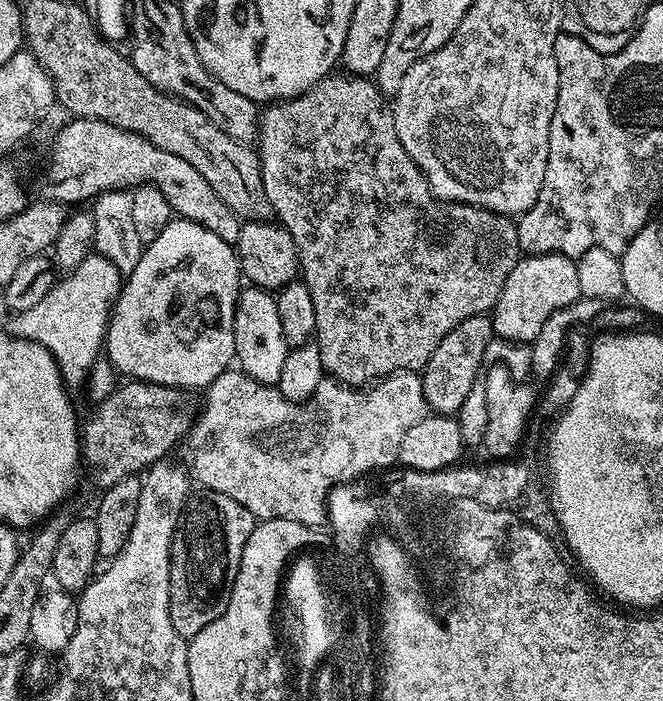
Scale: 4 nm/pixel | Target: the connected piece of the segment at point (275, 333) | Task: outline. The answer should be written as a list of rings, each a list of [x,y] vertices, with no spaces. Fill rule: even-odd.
[[[244,286],[236,299],[236,317],[234,318],[235,363],[239,371],[245,372],[263,384],[276,386],[286,360],[289,346],[282,334],[282,322],[278,322],[276,297],[267,288]]]

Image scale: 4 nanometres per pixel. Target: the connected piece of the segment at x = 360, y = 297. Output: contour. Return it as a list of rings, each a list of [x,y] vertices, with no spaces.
[[[329,74],[324,76],[314,86],[310,86],[310,90],[306,90],[300,96],[294,96],[291,100],[278,100],[267,105],[268,108],[259,113],[258,116],[258,155],[260,158],[260,169],[262,170],[262,186],[264,187],[264,198],[268,202],[269,209],[276,212],[275,219],[281,226],[288,231],[290,238],[294,238],[294,246],[296,253],[300,259],[299,275],[302,277],[306,287],[310,290],[310,298],[314,298],[314,322],[316,323],[316,335],[314,342],[321,351],[322,366],[325,373],[331,379],[340,381],[341,384],[349,386],[368,386],[378,380],[383,380],[392,372],[420,372],[428,363],[434,354],[434,350],[438,350],[438,342],[442,342],[442,338],[446,338],[446,334],[450,334],[450,330],[454,330],[454,326],[458,326],[462,322],[466,322],[466,318],[474,318],[475,316],[483,316],[491,313],[495,308],[498,298],[502,294],[502,286],[506,286],[506,278],[510,274],[510,270],[514,270],[514,266],[522,258],[520,243],[518,242],[518,230],[516,229],[517,221],[510,216],[503,216],[497,212],[491,212],[485,208],[479,208],[473,204],[458,204],[454,200],[442,200],[435,196],[432,192],[428,180],[422,174],[422,170],[412,161],[410,154],[406,154],[406,146],[402,146],[402,142],[398,138],[398,130],[394,126],[394,118],[389,101],[383,92],[376,85],[375,79],[369,78],[367,75],[351,75]]]

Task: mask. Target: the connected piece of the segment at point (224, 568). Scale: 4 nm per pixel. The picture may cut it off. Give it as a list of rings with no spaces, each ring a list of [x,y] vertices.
[[[207,490],[197,493],[189,495],[184,506],[170,562],[170,622],[185,638],[196,636],[226,610],[242,562],[242,546],[258,523],[246,506],[226,498],[226,494]]]

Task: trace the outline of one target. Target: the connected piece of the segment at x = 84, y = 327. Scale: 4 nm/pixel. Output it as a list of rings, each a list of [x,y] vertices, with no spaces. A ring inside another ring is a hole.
[[[89,254],[67,273],[68,278],[53,283],[42,302],[28,310],[15,313],[6,328],[19,340],[32,340],[56,359],[60,375],[69,389],[83,389],[88,383],[92,367],[101,359],[108,334],[108,317],[120,296],[122,273],[105,256]]]

